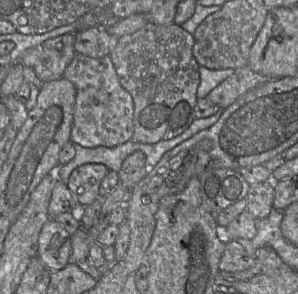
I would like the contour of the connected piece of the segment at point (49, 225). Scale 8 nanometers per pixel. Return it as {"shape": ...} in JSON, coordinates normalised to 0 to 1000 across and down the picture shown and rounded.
{"shape":[[[168,741],[141,772],[128,813],[124,878],[174,925],[235,895],[238,799]]]}

